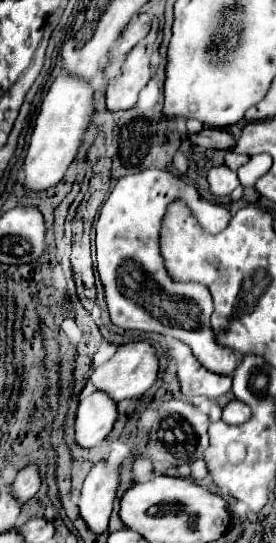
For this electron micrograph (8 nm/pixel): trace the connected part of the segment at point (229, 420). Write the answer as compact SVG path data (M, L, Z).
M233 400L223 408L223 422L225 424L243 424L249 420L249 416L251 416L249 406L239 400Z

